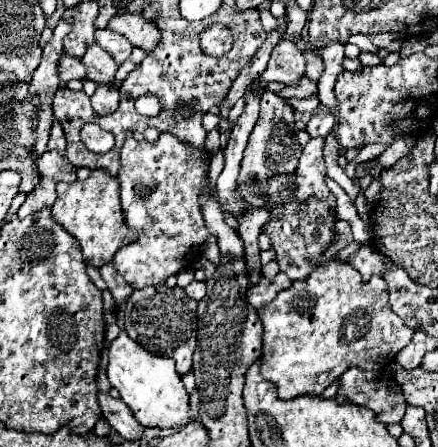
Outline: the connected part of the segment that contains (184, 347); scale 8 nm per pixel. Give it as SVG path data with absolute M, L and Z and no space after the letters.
M159 285L159 287L137 289L125 303L125 331L143 349L147 349L155 355L175 359L177 361L177 373L185 375L191 369L191 357L193 357L193 351L195 351L195 345L197 345L197 317L195 317L195 311L197 311L197 301L189 299L181 287L169 289L167 285Z

